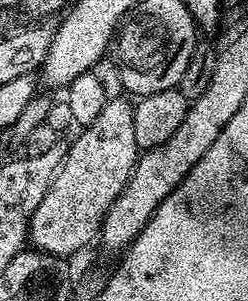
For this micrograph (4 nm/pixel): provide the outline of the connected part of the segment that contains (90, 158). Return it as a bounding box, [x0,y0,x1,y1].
[28,98,140,256]

